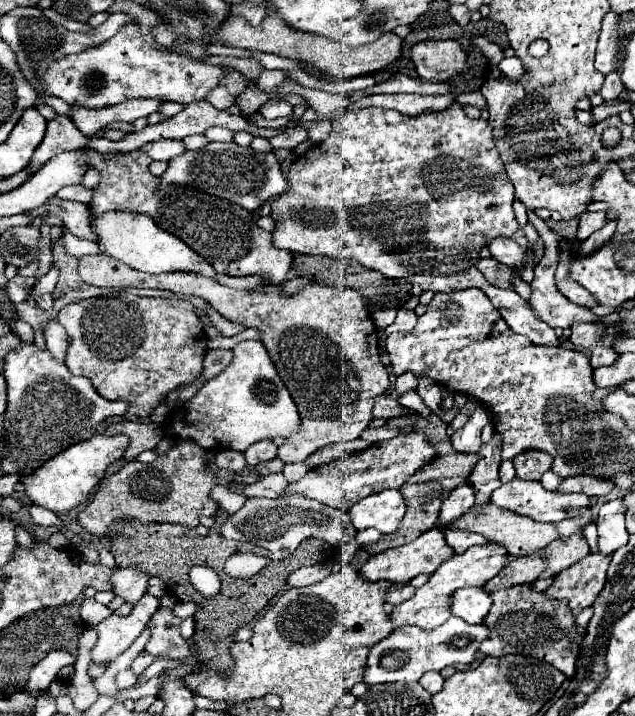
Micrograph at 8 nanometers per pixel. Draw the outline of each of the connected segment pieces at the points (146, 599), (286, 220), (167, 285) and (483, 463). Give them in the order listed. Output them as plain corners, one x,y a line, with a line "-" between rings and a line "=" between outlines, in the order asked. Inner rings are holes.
143,595
129,615
119,617
113,613
103,623
99,623
95,627
99,639
91,651
91,661
109,665
115,657
119,657
125,649
129,649
129,645
141,635
145,623
151,619
157,607
159,607
157,597
=
453,103
449,109
441,111
441,113
423,113
419,117
409,117
403,115
395,109
381,109
381,107
367,107
367,109
359,109
359,111
351,111
347,113
343,119
333,121
333,131
329,133
329,137
319,143
313,145
305,155
301,155
287,173
287,191
283,195
279,195
273,201
273,219
275,219
275,231
273,231
273,245
277,249
287,249
293,253
305,253
305,255
325,255
325,257
341,257
341,259
355,259
361,265
375,269
379,273
383,273
385,277
391,279
405,279
413,285
421,285
423,291
451,291
451,289
465,289
465,287
479,287
481,291
487,293
487,297
491,299
491,303
497,307
497,311
501,313
501,317
505,319
505,323
517,331
519,335
529,337
529,341
533,345
558,346
560,339
557,338
553,328
547,323
541,323
531,305
527,301
523,301
519,297
519,293
511,291
511,289
497,289
493,287
479,271
477,271
477,259
481,259
481,249
487,247
489,239
497,239
497,237
511,237
517,231
517,221
513,215
513,183
509,181
505,167
501,163
501,157
497,153
497,147
493,143
493,135
491,135
491,127
489,121
483,119
469,119
463,111
463,107
459,103
=
107,255
81,257
79,273
85,283
97,287
169,289
197,295
209,301
227,321
257,329
301,415
299,431
279,447
277,457
283,463
303,463
325,445
357,439
373,421
375,395
383,395
391,387
389,373
379,357
377,329
359,291
325,285
305,287
295,297
281,295
277,287
237,291
195,273
141,273
=
493,435
489,443
479,451
479,463
473,469
469,483
475,489
475,505
487,505
489,495
501,485
499,481
499,465
501,465
501,435

